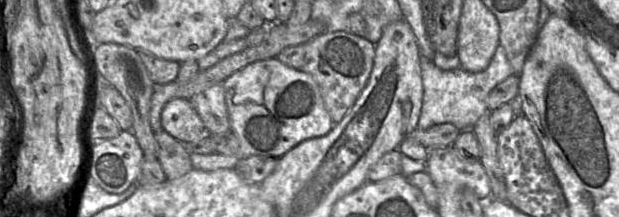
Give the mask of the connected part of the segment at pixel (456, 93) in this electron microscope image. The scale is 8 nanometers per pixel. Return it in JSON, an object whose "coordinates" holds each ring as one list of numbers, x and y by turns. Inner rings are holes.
{"coordinates":[[501,44,498,45,489,66,478,73,469,72,462,67,454,70,442,70,421,53,420,67,424,94,417,128,421,130,441,123,452,123,461,131,471,129,482,115,491,112,486,103,491,90,514,74]]}

